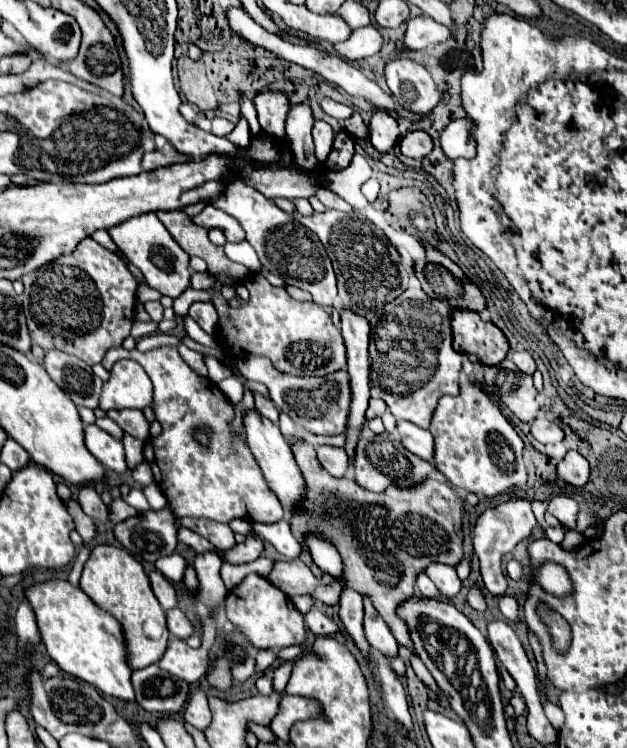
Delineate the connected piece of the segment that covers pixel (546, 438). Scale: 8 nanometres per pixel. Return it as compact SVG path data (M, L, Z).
M540 417L530 425L530 433L540 443L560 443L564 439L564 433L558 429L558 425Z

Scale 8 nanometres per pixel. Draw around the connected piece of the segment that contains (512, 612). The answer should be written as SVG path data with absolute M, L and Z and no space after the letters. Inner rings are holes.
M502 595L502 597L500 597L498 607L500 607L502 615L504 615L506 619L510 619L510 621L516 621L516 619L520 617L520 609L518 609L518 603L516 603L516 599L514 599L514 597Z

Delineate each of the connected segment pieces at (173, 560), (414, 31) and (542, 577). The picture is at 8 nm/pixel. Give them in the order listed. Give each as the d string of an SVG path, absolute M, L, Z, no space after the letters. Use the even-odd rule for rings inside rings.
M178 553L168 555L168 557L162 557L162 559L156 561L156 569L158 569L166 579L170 579L170 581L174 581L174 583L180 583L180 581L184 579L186 567L188 567L188 561L186 561L182 555L178 555Z
M420 15L408 21L406 25L406 33L404 33L404 49L408 51L416 51L416 49L426 49L432 47L436 43L442 43L450 37L450 31L436 23L432 17L428 15Z
M546 563L540 571L538 571L538 581L540 585L554 593L554 595L568 595L572 591L572 583L568 573L564 571L564 567L560 567L558 563Z

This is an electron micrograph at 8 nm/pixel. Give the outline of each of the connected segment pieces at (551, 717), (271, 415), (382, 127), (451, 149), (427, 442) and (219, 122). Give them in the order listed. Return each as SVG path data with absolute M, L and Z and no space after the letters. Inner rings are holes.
M546 701L546 703L542 703L542 705L544 705L544 713L546 713L548 721L550 721L556 729L560 729L562 723L564 723L564 713L562 713L562 709L560 709L558 705L550 703L550 701Z
M252 391L252 395L254 395L254 407L256 407L256 411L258 411L262 417L266 417L266 419L270 419L272 423L276 423L276 425L278 425L280 409L278 409L278 407L268 399L268 397L264 397L262 393Z
M374 111L370 119L370 143L380 151L386 153L398 141L398 123L388 111Z
M458 119L452 121L440 135L440 147L446 159L454 161L458 157L464 159L472 159L476 155L476 143L474 139L468 135L470 129L470 121L468 119Z
M398 421L396 427L398 427L398 433L400 433L402 445L404 445L410 453L414 453L414 455L418 455L418 457L422 457L422 459L426 459L426 461L432 461L434 443L432 443L430 431L420 429L418 425L412 425L410 421Z
M214 117L212 119L212 133L218 137L226 137L234 129L234 123L224 119L224 117Z

